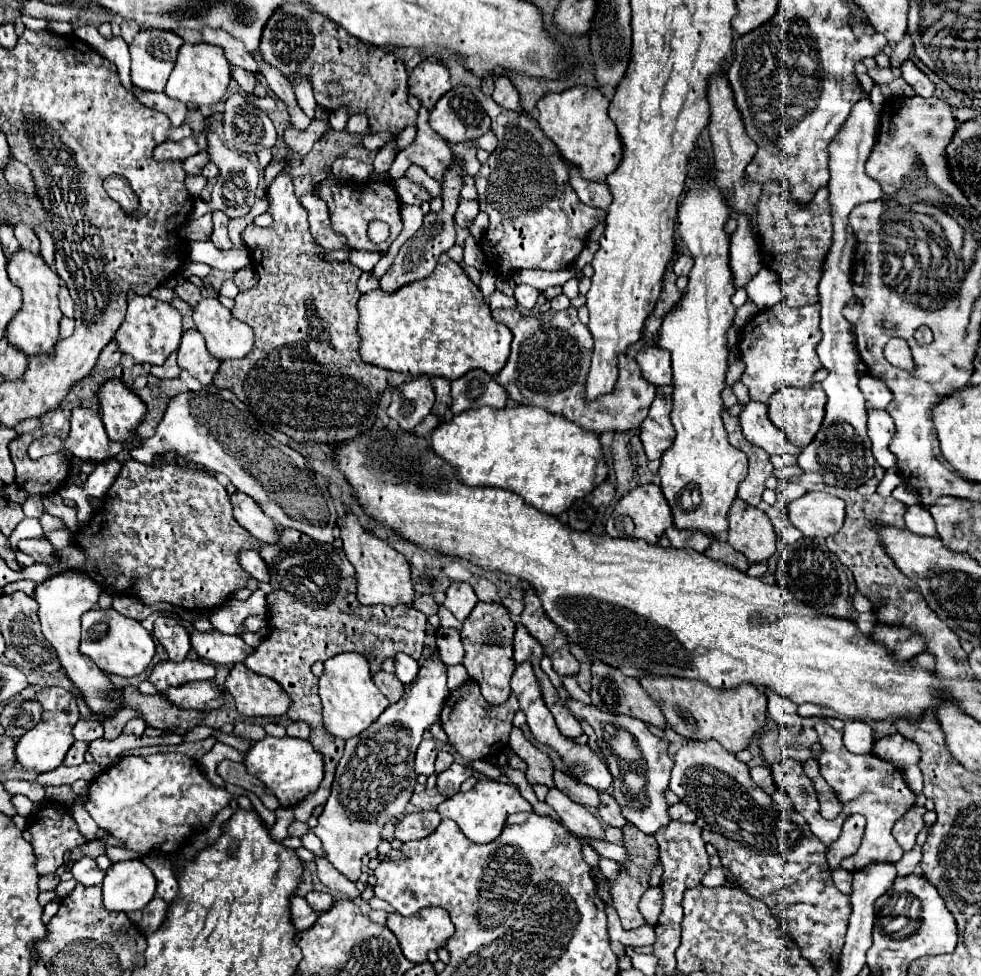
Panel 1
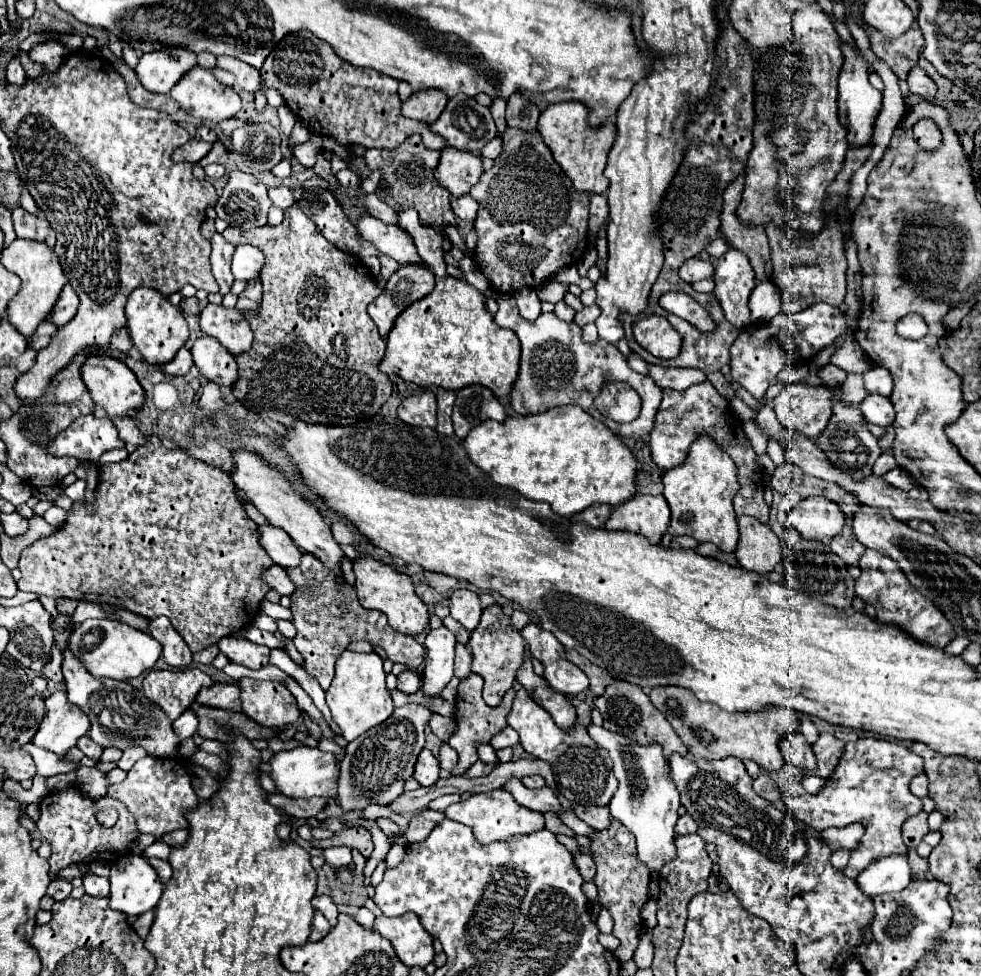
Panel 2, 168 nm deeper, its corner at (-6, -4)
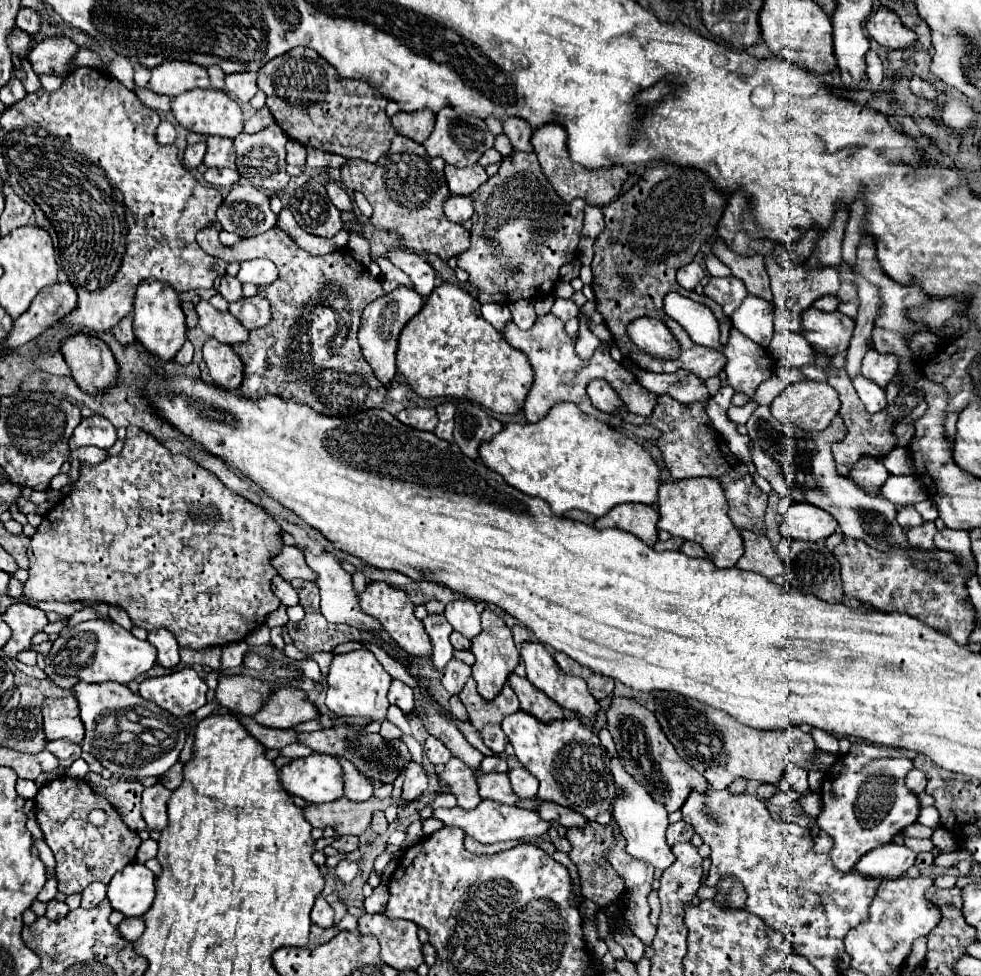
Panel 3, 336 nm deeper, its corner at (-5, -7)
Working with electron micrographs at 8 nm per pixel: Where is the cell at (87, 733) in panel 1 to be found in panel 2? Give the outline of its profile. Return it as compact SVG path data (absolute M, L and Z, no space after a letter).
M84 735L84 737L78 741L78 749L80 749L86 757L90 757L90 759L94 759L94 761L100 761L102 747L100 747L98 743L94 743L88 735Z

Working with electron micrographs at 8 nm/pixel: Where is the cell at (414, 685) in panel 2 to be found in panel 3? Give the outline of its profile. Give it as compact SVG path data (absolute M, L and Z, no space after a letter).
M393 680L391 688L389 688L389 702L391 702L393 706L401 708L401 712L405 712L405 714L415 712L415 710L413 710L413 708L415 708L413 690L411 690L407 684L403 684L401 680Z

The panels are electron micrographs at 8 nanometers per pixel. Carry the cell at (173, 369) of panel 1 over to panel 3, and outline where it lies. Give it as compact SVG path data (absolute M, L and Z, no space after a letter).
M187 340L187 342L181 346L181 350L177 352L175 362L177 362L177 364L189 364L191 360L193 360L193 344Z

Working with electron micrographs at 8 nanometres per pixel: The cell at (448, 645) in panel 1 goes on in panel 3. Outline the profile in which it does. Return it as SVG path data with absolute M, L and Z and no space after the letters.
M451 660L445 668L443 668L443 672L441 672L441 684L445 686L445 690L451 694L451 696L455 696L455 694L459 694L461 692L461 688L463 688L463 684L465 684L465 680L471 676L471 668L467 666L467 664L463 664L461 660Z

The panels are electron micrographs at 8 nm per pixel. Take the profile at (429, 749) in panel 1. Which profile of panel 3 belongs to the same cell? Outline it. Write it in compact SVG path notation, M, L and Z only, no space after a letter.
M409 762L407 770L405 770L405 780L403 780L403 794L401 794L401 800L405 804L417 800L427 788L427 772L423 770L421 764L417 762Z

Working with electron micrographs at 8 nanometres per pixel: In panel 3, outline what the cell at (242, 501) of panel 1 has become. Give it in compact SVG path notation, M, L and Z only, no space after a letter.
M283 546L281 554L273 560L273 568L287 582L291 582L295 578L309 580L309 582L317 580L317 574L313 574L313 570L307 566L303 552L295 546Z

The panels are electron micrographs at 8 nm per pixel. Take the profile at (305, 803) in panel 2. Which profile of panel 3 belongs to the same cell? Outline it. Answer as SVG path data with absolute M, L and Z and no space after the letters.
M341 798L329 804L309 804L303 810L303 814L313 828L323 830L331 826L335 830L335 836L331 836L331 842L333 842L343 834L359 836L361 832L365 832L365 828L371 822L373 810L385 810L389 804L391 804L391 798L385 798L385 800L369 798L359 804L347 798Z

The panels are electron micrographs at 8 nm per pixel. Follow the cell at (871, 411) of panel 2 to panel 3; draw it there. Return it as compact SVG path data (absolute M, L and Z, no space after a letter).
M859 374L859 376L853 378L853 386L857 390L857 396L861 398L861 402L865 404L865 408L869 412L875 414L875 412L879 412L879 410L883 410L887 406L885 390L879 388L873 380L869 380L869 378L865 378L865 376Z

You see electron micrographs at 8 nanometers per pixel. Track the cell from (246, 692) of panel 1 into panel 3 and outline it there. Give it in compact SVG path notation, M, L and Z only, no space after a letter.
M279 688L253 716L255 722L261 722L269 728L293 728L301 722L317 718L319 712L315 704L309 702L307 694L301 688Z

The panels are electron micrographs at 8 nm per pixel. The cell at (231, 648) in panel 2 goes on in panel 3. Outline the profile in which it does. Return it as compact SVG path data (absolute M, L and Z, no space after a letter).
M249 652L249 654L245 654L243 664L245 664L247 668L251 668L251 670L263 670L263 668L267 668L267 666L269 666L269 660L267 660L267 658L263 658L263 656L259 656L259 654Z

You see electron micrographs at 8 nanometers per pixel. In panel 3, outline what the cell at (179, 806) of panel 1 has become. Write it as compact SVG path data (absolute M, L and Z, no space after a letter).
M155 784L145 788L143 792L143 820L147 822L147 830L163 830L167 826L167 810L165 802L169 800L171 790L163 784Z

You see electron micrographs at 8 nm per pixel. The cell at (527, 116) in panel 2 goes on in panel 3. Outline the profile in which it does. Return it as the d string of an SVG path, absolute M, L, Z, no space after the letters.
M507 118L503 122L503 132L511 140L511 146L521 152L533 152L531 148L531 136L533 128L527 122L521 122L521 118Z

